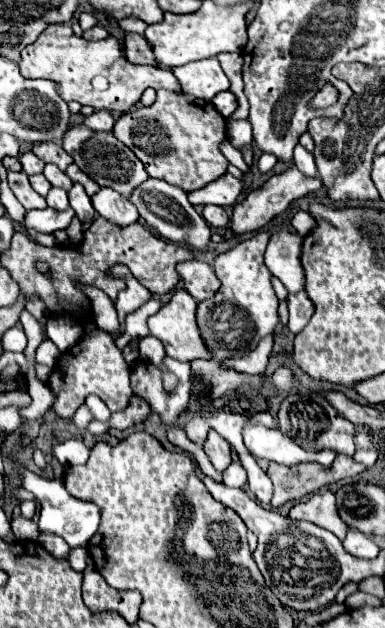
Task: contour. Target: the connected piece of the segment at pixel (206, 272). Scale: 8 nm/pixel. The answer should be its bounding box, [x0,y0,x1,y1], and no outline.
[176,260,220,302]

